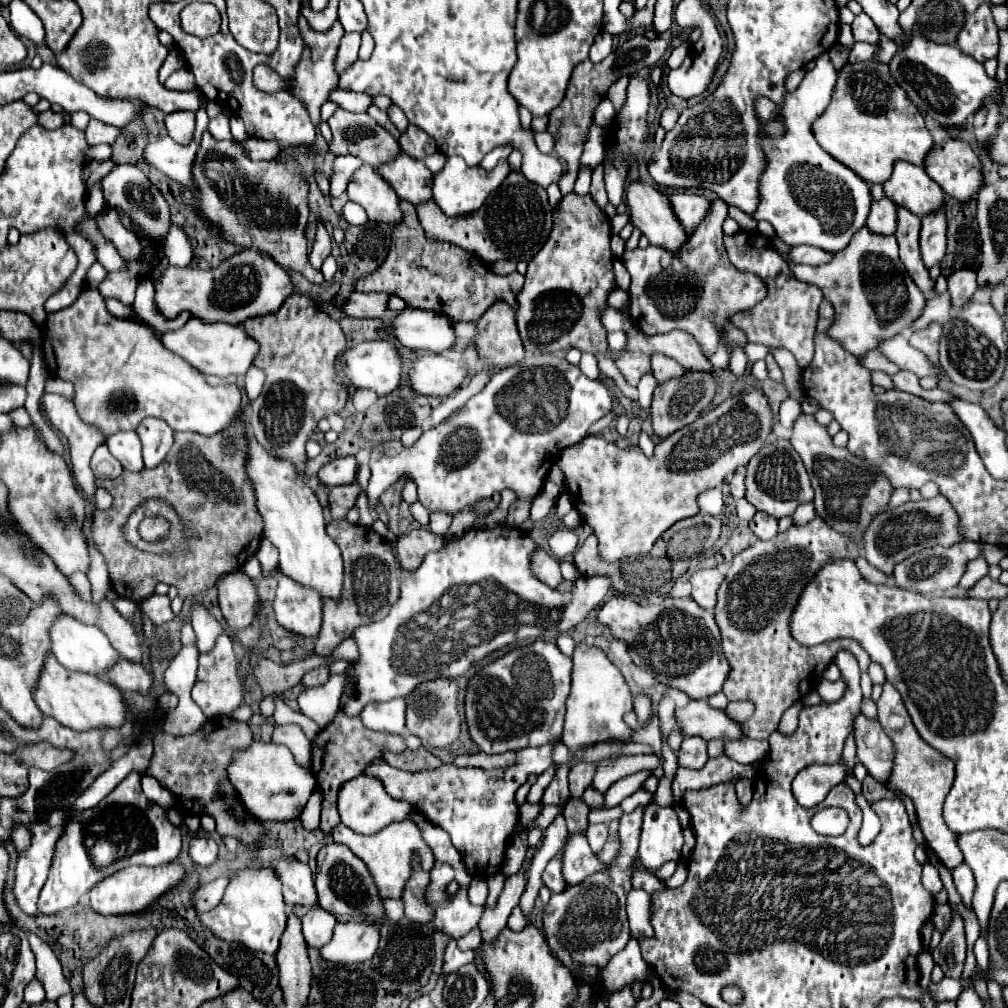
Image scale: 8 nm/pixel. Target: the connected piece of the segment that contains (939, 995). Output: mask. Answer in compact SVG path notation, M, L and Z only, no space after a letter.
M944 977L938 985L930 983L930 993L934 993L934 997L940 1001L954 1000L958 999L962 991L962 983L960 980Z

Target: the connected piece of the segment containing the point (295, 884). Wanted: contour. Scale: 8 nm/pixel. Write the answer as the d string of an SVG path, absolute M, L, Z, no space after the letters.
M274 861L274 869L282 879L284 899L288 905L316 905L318 895L314 889L314 877L308 865L300 861Z

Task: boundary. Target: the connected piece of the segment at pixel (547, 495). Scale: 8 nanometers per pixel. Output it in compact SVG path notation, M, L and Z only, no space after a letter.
M546 479L539 494L535 497L530 510L530 519L534 524L541 521L554 508L555 502L560 495L559 487Z

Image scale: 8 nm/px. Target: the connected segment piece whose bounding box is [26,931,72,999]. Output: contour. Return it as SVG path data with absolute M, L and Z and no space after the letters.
M26 931L26 937L30 941L32 953L36 955L36 977L44 985L46 999L58 999L64 993L72 993L70 983L68 983L68 979L62 971L62 965L60 965L56 953L52 951L52 947L48 943L44 943L32 931Z

